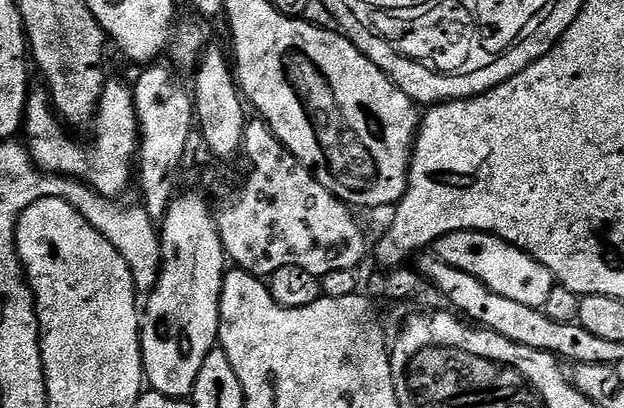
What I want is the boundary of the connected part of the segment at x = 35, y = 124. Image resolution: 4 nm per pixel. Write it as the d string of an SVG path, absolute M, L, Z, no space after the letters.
M110 78L97 104L97 144L84 147L77 139L68 135L66 124L53 109L49 92L45 89L30 90L29 100L25 102L25 121L23 124L24 142L27 144L33 163L46 175L68 177L80 181L109 199L124 196L129 182L135 179L135 160L139 155L139 128L137 109L132 86L121 79Z

